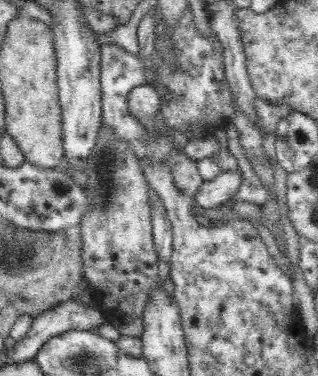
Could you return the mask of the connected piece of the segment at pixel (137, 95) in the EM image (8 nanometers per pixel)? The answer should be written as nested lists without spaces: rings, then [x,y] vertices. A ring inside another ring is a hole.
[[[149,84],[139,85],[133,88],[127,96],[127,107],[144,129],[155,131],[159,128],[155,125],[155,115],[160,109],[160,95]]]

